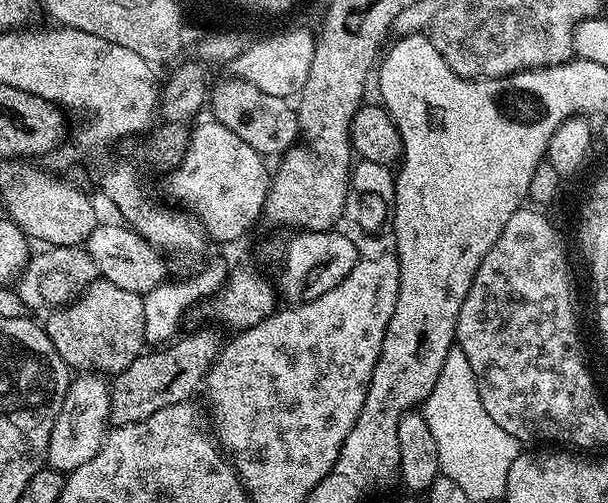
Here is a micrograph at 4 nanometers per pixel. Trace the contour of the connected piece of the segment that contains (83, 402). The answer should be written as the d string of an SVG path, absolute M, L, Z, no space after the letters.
M80 373L68 387L62 413L50 433L47 466L61 473L71 473L90 461L102 449L110 430L112 393L110 383L100 373Z

